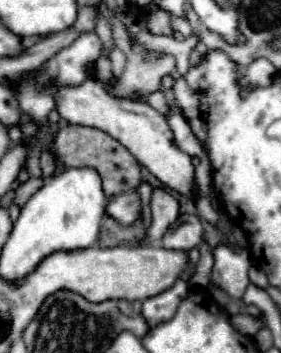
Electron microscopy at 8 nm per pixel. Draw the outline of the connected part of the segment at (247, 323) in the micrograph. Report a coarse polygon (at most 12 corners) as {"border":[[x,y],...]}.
{"border":[[244,313],[232,315],[232,323],[244,335],[256,335],[264,325]]}

